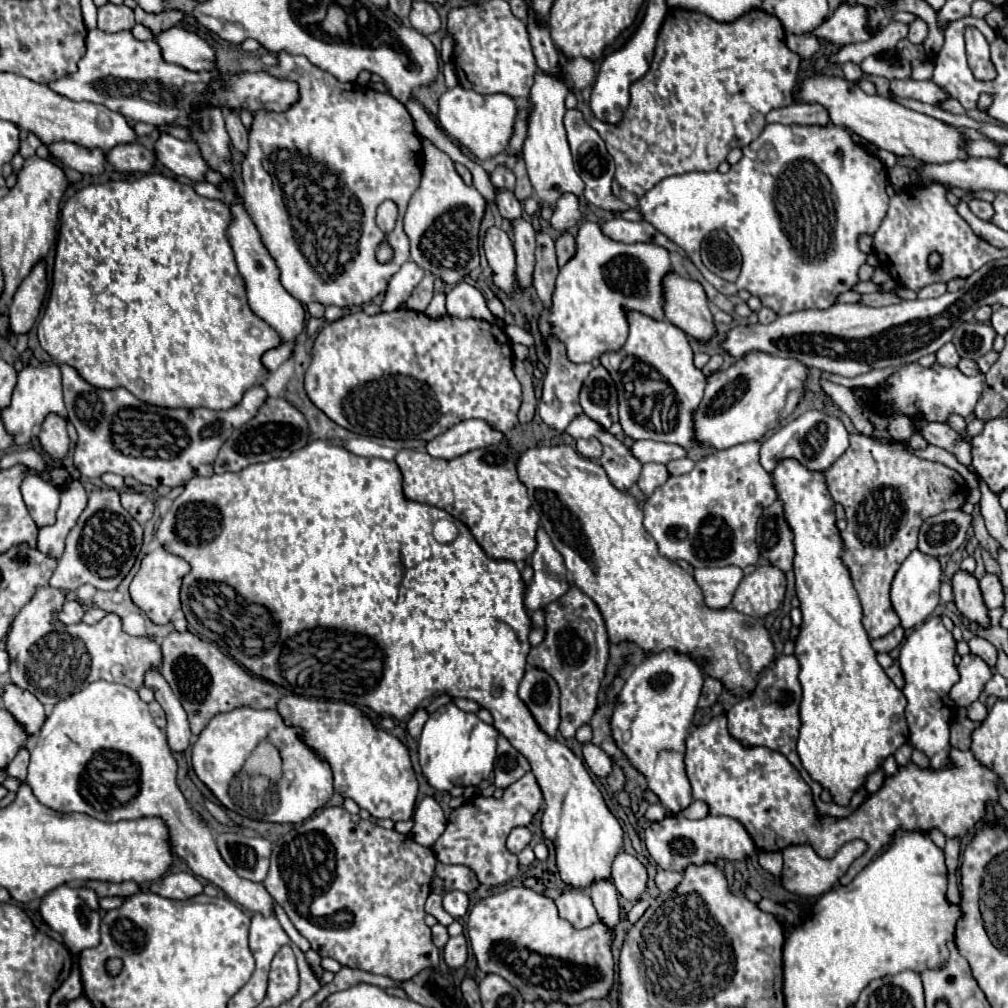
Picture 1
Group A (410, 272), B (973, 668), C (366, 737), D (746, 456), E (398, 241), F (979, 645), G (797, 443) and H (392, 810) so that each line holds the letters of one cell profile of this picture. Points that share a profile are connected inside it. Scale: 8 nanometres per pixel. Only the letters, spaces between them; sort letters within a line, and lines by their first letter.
A
B
C H
D
E
F
G

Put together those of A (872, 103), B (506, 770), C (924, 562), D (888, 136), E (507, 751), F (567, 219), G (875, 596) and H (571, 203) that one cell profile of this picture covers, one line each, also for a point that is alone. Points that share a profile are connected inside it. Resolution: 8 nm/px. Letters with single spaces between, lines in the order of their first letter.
A D
B E
C
F H
G

